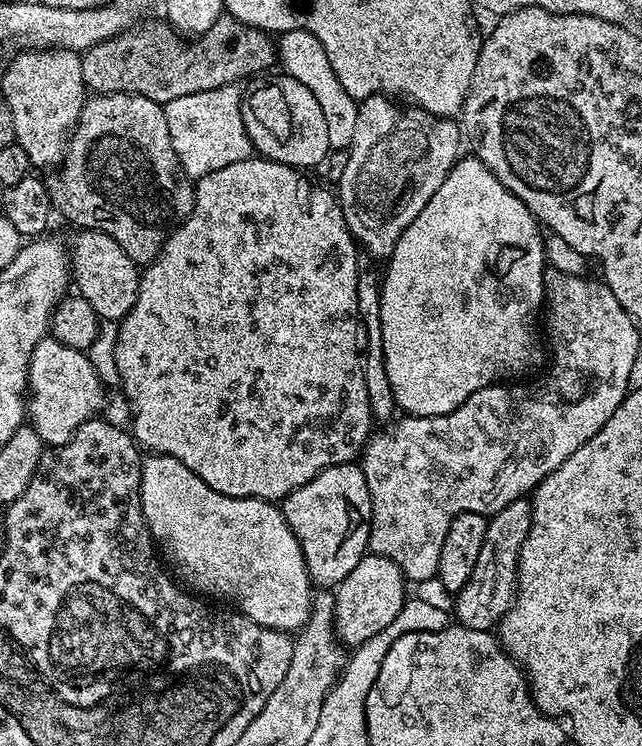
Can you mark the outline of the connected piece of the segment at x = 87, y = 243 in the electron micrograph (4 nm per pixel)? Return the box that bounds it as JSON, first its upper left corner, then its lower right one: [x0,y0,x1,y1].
[68,229,140,322]

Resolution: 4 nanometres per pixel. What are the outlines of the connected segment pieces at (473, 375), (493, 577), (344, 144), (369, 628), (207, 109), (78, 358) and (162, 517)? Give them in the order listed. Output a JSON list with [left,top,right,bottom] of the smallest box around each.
[[380,154,546,416],[454,498,532,632],[277,31,359,151],[335,554,406,646],[164,84,254,178],[26,338,105,448],[140,454,314,633]]

